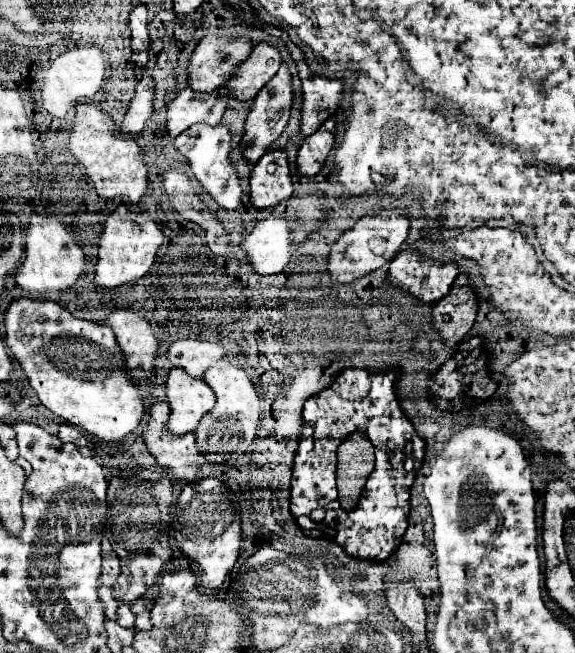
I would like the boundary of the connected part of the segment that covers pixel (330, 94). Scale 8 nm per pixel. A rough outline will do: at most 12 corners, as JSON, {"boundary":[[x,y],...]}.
{"boundary":[[297,46],[303,102],[301,134],[311,136],[337,112],[343,82],[313,76]]}

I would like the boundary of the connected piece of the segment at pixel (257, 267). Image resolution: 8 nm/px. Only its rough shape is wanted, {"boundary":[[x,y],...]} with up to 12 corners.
{"boundary":[[287,220],[257,222],[239,246],[255,274],[291,260]]}

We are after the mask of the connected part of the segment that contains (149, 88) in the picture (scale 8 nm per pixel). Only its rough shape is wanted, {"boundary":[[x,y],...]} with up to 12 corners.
{"boundary":[[141,74],[121,124],[123,134],[141,132],[153,114],[153,78]]}

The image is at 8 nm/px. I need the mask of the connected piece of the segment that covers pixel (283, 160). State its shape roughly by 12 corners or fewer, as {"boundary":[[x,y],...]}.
{"boundary":[[283,150],[267,152],[249,176],[255,210],[293,194]]}

